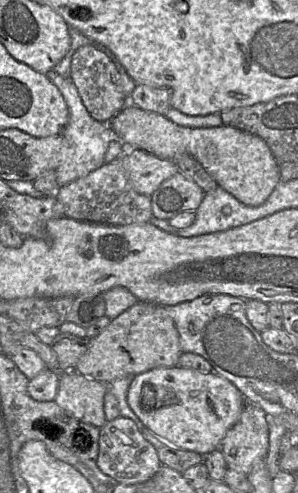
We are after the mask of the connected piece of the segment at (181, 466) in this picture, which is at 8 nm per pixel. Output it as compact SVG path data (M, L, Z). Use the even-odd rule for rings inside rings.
M144 424L143 426L141 434L155 447L162 465L168 466L182 474L188 468L204 461L203 455L175 447L154 434Z

